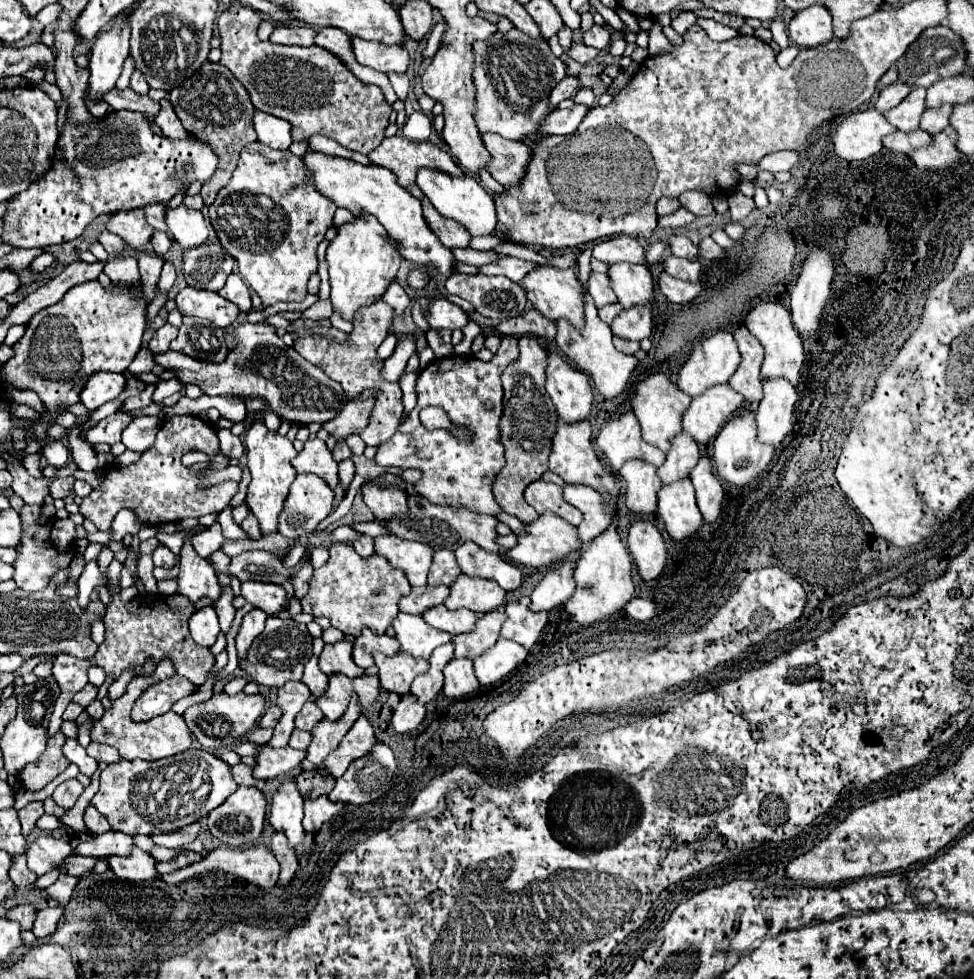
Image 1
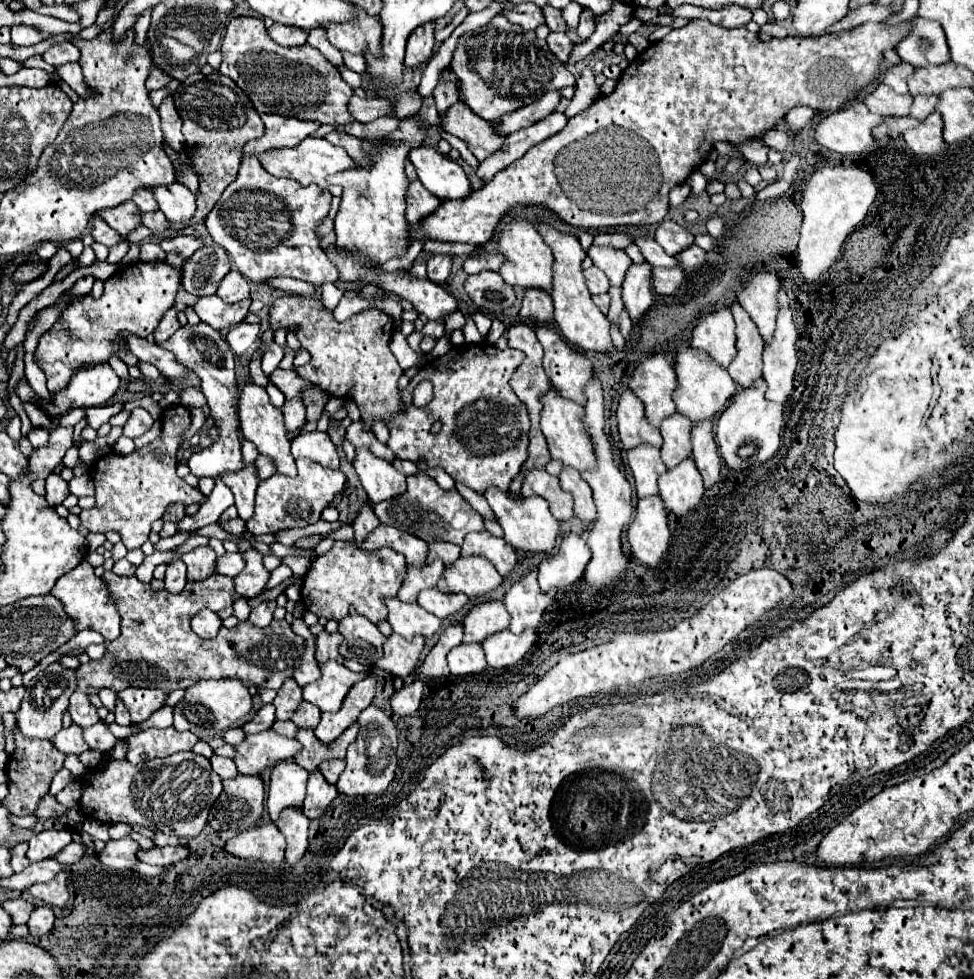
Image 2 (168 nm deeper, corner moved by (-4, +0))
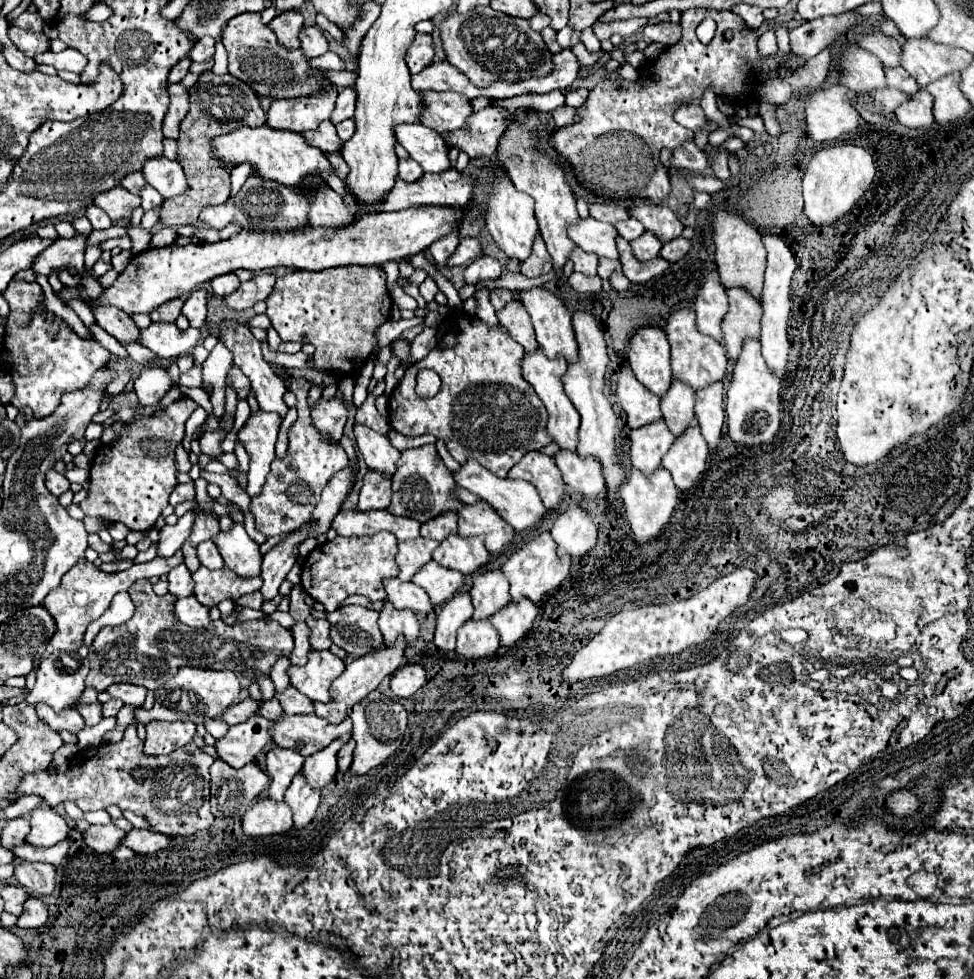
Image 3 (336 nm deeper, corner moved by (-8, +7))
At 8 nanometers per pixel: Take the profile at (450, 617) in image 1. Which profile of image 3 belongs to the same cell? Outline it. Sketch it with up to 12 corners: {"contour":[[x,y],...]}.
{"contour":[[431,560],[411,580],[437,606],[463,588],[465,576]]}

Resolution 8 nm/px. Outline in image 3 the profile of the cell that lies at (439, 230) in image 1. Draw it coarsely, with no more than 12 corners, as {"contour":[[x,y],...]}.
{"contour":[[413,158],[399,160],[399,178],[405,182],[423,176]]}

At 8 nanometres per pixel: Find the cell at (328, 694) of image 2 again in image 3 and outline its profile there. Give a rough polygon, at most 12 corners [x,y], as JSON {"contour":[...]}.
{"contour":[[309,652],[305,666],[289,666],[289,682],[315,702],[345,664],[335,654]]}

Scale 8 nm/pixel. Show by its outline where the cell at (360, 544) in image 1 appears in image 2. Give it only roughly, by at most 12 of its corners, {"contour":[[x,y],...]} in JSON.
{"contour":[[371,505],[359,511],[355,529],[355,547],[363,547],[363,537],[377,529],[379,519],[371,513]]}

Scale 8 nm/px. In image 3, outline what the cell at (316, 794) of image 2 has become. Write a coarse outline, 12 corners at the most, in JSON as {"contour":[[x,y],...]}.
{"contour":[[351,734],[305,758],[303,774],[321,790],[337,774],[337,752]]}

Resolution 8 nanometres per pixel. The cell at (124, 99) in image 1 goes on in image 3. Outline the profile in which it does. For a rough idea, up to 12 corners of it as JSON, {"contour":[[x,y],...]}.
{"contour":[[73,48],[33,56],[37,64],[81,74],[87,60]]}

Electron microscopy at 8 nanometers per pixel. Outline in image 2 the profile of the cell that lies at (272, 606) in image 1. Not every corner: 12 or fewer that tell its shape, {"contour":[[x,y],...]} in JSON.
{"contour":[[259,551],[243,555],[247,565],[235,577],[235,591],[259,597],[269,581]]}

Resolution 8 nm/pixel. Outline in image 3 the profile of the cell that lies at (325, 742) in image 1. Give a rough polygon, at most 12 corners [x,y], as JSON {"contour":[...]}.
{"contour":[[399,636],[355,658],[333,682],[331,700],[315,702],[315,714],[343,722],[403,662],[407,642]]}

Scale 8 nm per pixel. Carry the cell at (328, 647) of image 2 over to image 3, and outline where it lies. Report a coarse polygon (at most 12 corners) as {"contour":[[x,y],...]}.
{"contour":[[309,616],[311,648],[329,650],[329,622]]}

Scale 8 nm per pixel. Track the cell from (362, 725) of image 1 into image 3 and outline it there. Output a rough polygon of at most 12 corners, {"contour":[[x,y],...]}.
{"contour":[[311,716],[277,718],[269,730],[281,748],[309,756],[339,734],[351,720],[329,724]]}

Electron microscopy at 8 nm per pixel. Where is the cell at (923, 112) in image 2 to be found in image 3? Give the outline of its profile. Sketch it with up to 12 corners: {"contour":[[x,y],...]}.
{"contour":[[901,66],[885,68],[887,86],[915,94],[915,78]]}

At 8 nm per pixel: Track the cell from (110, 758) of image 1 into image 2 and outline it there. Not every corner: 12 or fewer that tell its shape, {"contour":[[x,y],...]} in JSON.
{"contour":[[103,721],[85,729],[89,749],[107,755],[117,739]]}

